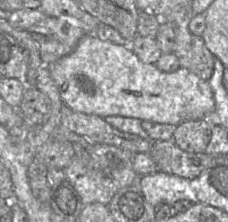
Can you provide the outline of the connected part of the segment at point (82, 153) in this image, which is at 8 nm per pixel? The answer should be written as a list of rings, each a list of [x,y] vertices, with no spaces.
[[[92,143],[88,147],[76,149],[77,154],[63,170],[80,195],[83,205],[108,205],[117,191],[136,183],[139,179],[133,169],[134,153],[128,150],[101,143]]]

